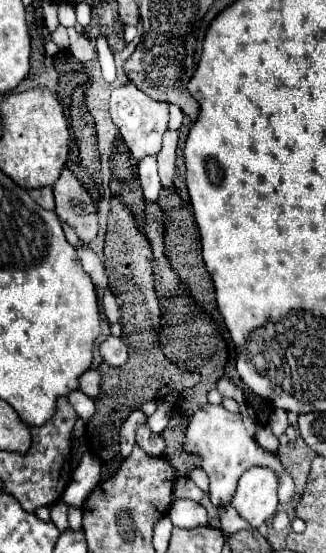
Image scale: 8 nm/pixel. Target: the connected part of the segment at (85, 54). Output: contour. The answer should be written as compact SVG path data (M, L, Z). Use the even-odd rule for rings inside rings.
M70 27L70 29L66 29L66 31L68 31L68 37L70 37L70 51L72 51L72 55L74 55L78 61L92 61L92 59L96 59L94 41L80 37L74 27Z

